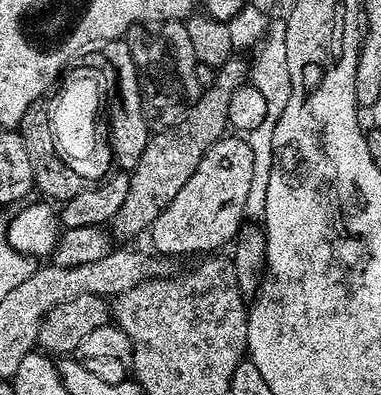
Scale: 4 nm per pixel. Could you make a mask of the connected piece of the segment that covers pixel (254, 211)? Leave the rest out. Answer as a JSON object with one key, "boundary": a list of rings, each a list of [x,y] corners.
{"boundary":[[[284,42],[269,43],[258,53],[257,60],[251,63],[251,83],[259,93],[263,93],[267,112],[267,118],[263,121],[263,125],[259,125],[259,129],[248,132],[247,135],[253,160],[255,161],[255,169],[251,177],[251,189],[247,193],[245,214],[250,220],[257,221],[264,216],[265,206],[267,205],[267,185],[269,184],[269,174],[273,164],[273,130],[287,105],[287,97],[291,93],[291,77],[285,60]]]}

